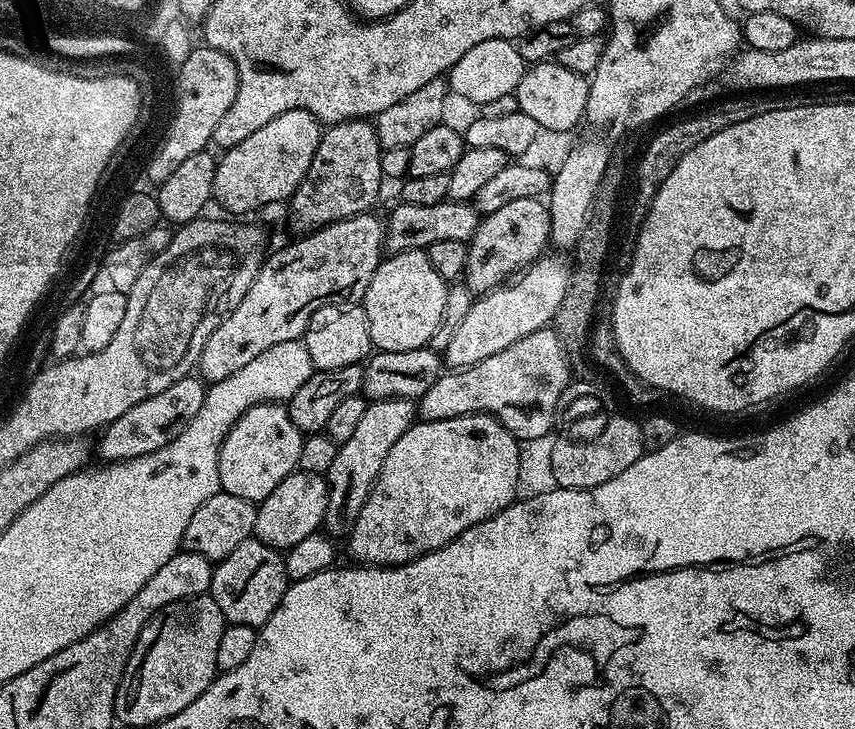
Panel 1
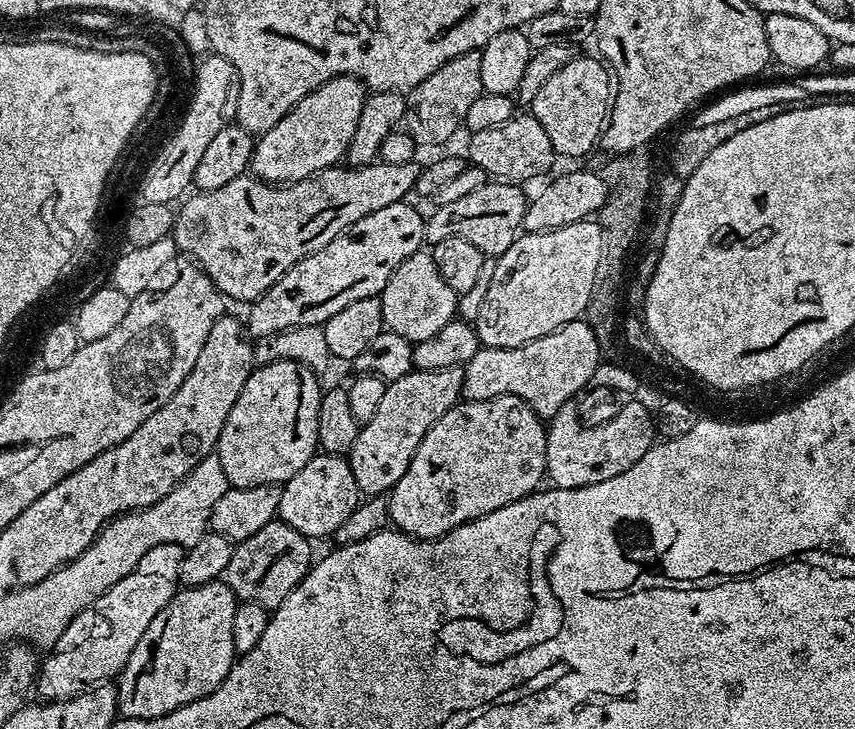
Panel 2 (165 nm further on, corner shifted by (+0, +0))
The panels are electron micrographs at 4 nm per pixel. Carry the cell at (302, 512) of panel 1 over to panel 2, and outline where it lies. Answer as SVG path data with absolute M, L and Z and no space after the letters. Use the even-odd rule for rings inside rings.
M317 454L313 456L294 478L285 480L280 488L280 501L276 507L279 519L294 526L303 536L331 537L354 514L356 507L362 502L360 487L354 482L352 471L344 456Z

